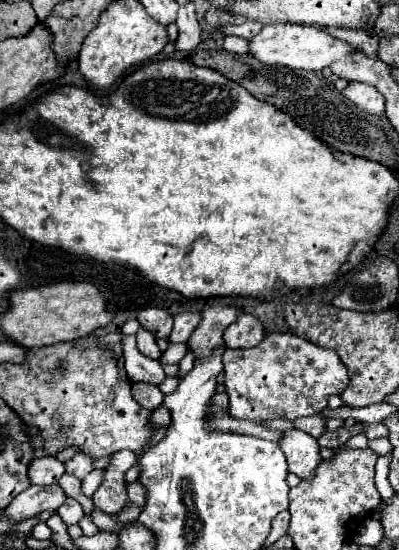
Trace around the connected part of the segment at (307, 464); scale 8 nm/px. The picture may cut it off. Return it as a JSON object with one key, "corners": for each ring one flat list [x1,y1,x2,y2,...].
{"corners":[[285,430,283,440,279,440,279,448,287,456,289,472,301,476,303,480,313,476,313,470,321,460,319,444,313,436,303,430]]}

